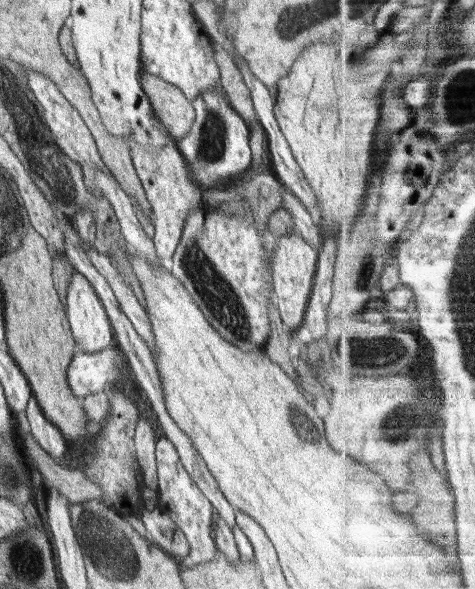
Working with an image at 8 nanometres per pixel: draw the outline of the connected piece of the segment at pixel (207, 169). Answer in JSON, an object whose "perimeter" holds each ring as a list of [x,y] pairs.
{"perimeter":[[[207,90],[192,101],[195,118],[189,134],[174,138],[177,148],[189,166],[192,182],[201,192],[210,188],[233,187],[240,175],[252,164],[250,132],[245,120],[217,90]]]}

